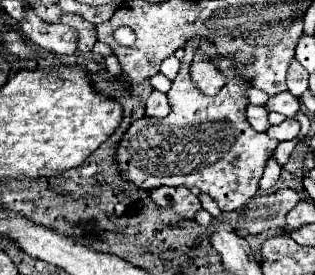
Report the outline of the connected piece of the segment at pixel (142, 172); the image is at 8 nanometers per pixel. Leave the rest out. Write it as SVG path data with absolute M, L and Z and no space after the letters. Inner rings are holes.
M194 38L194 42L198 44L186 44L180 72L166 94L172 108L170 114L160 120L144 116L132 122L116 148L116 164L120 178L136 184L140 190L154 190L160 186L196 186L210 194L220 210L230 212L242 208L254 198L264 164L272 156L278 142L262 132L256 132L246 122L244 110L248 106L248 82L242 78L232 78L234 70L228 60L224 62L228 72L222 72L226 76L226 84L222 86L220 94L202 96L192 86L188 70L194 54L212 52L212 46L206 38ZM158 124L166 130L158 132Z

